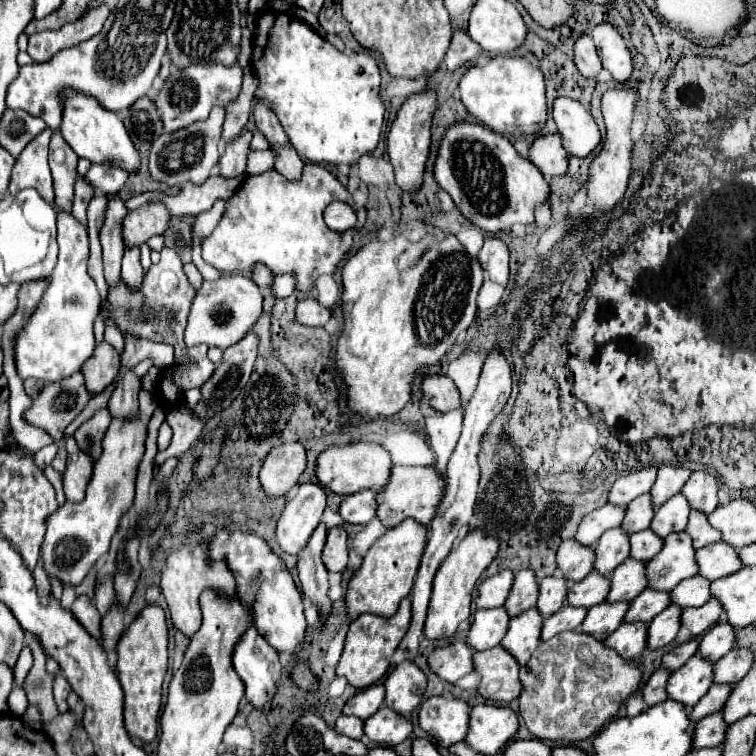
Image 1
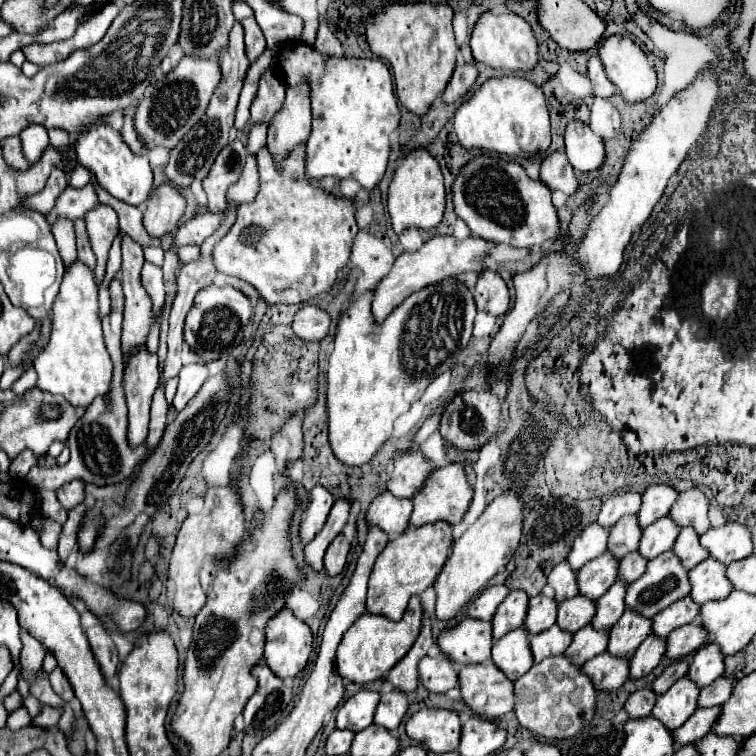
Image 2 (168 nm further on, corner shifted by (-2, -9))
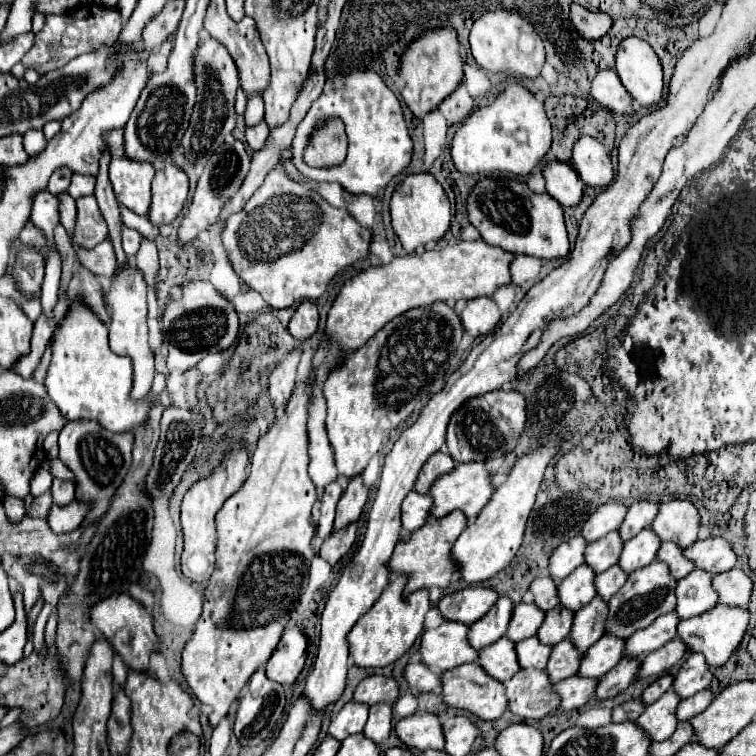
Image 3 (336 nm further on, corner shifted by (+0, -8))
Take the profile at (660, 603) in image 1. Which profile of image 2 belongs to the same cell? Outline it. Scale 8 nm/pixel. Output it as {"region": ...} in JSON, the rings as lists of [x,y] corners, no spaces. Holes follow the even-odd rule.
{"region":[[[626,610],[610,630],[608,654],[618,658],[632,656],[634,650],[642,644],[642,640],[650,634],[650,630],[652,630],[652,620],[642,618],[632,610]]]}

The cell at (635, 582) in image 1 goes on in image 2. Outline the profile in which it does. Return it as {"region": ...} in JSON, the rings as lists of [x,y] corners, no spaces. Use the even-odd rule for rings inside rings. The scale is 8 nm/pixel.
{"region":[[[616,582],[596,602],[596,614],[594,614],[592,622],[590,622],[596,630],[610,630],[618,622],[618,618],[626,610],[624,594],[626,594],[626,584],[624,582]]]}

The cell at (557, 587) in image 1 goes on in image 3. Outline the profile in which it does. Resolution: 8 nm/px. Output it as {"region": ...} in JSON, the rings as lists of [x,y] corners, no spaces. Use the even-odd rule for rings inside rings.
{"region":[[[534,603],[516,605],[510,627],[506,631],[506,637],[512,639],[514,643],[518,643],[526,637],[534,637],[536,631],[540,629],[540,625],[544,623],[544,617],[546,617],[546,613],[540,607],[536,607]]]}

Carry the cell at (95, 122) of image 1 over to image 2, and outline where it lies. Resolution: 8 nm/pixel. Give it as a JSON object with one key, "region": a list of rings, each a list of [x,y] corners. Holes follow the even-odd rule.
{"region":[[[102,124],[98,128],[84,130],[76,138],[76,156],[84,168],[88,168],[96,174],[100,186],[104,190],[108,190],[114,198],[118,198],[126,204],[132,204],[132,206],[140,206],[150,196],[152,168],[150,168],[148,160],[144,160],[144,156],[132,154],[132,150],[128,150],[128,146],[122,142],[120,132],[112,130],[112,126]]]}

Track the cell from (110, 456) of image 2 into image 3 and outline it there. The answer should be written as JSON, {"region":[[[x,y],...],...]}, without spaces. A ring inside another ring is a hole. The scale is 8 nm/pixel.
{"region":[[[68,421],[66,427],[60,431],[60,461],[76,475],[76,497],[80,501],[92,501],[94,507],[88,513],[86,521],[94,521],[94,517],[100,517],[108,509],[108,499],[120,483],[124,481],[130,463],[132,463],[132,445],[134,435],[132,433],[112,433],[104,429],[98,421]]]}

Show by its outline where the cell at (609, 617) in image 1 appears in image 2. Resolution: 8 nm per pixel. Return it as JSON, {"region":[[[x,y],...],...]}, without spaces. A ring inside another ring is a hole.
{"region":[[[590,624],[580,628],[574,638],[572,644],[568,646],[568,650],[564,652],[566,658],[574,664],[574,666],[582,666],[584,662],[588,662],[590,658],[598,656],[600,652],[606,650],[608,644],[608,632],[600,632],[594,630]]]}

